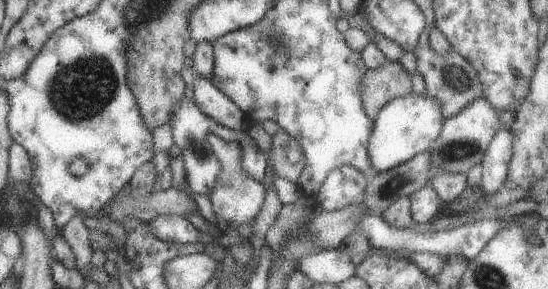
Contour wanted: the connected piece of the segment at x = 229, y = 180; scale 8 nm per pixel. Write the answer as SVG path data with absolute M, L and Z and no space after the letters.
M213 135L206 139L211 154L219 161L220 166L220 173L214 182L212 191L208 194L208 199L211 203L211 212L215 216L215 226L224 234L227 227L235 230L236 227L254 220L264 199L265 186L248 177L240 168L240 148L237 143L225 142Z

